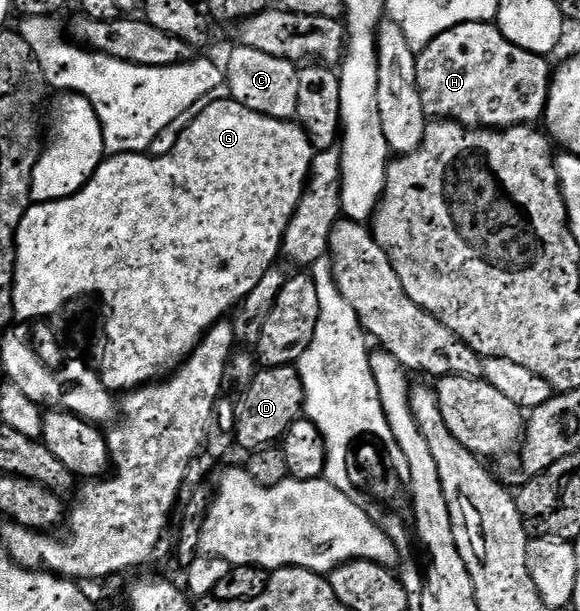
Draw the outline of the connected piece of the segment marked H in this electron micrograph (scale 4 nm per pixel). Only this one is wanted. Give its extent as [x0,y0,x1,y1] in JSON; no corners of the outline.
[416,22,552,130]

